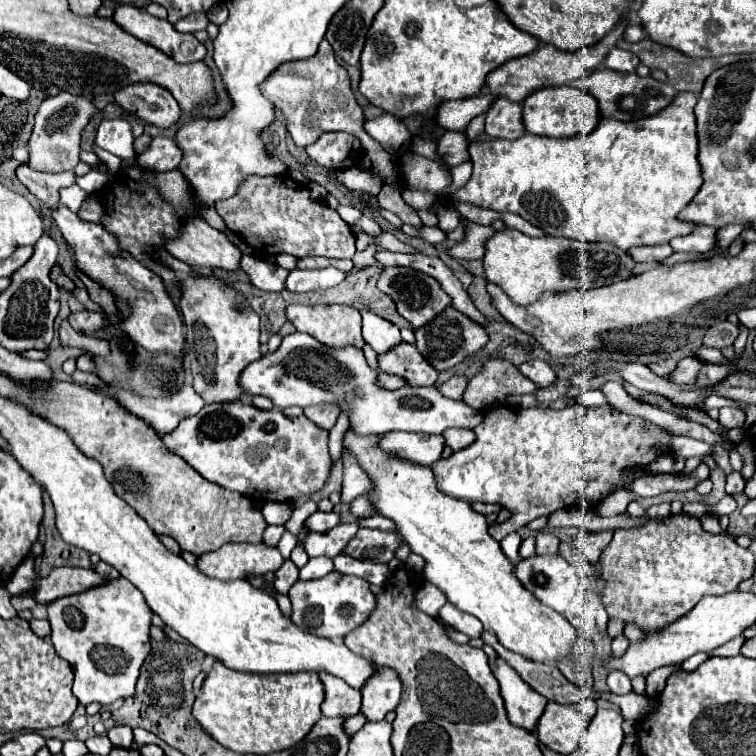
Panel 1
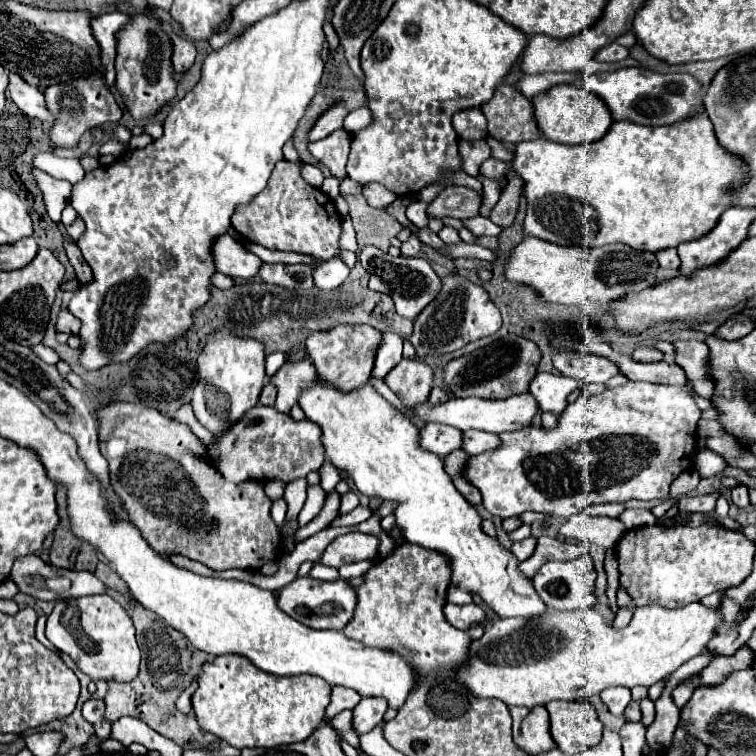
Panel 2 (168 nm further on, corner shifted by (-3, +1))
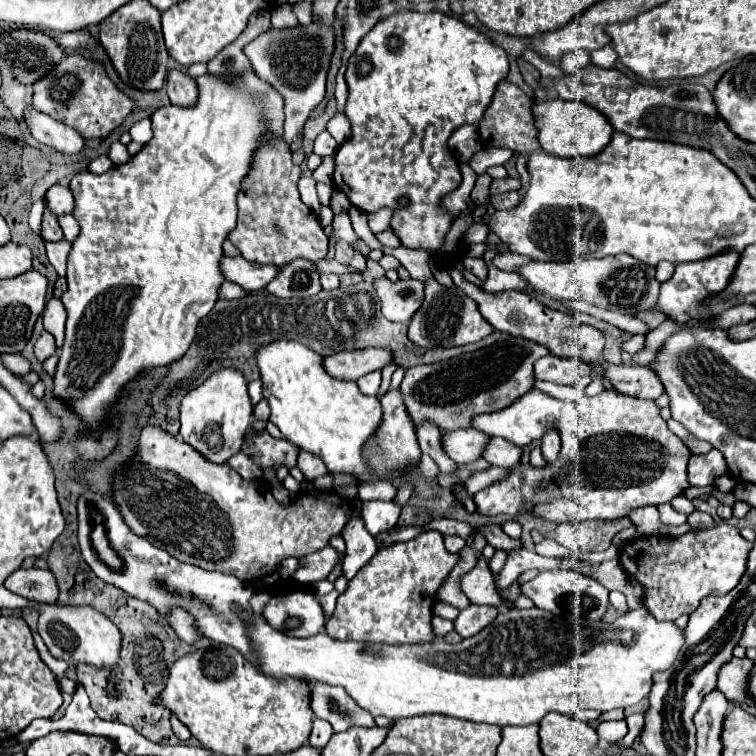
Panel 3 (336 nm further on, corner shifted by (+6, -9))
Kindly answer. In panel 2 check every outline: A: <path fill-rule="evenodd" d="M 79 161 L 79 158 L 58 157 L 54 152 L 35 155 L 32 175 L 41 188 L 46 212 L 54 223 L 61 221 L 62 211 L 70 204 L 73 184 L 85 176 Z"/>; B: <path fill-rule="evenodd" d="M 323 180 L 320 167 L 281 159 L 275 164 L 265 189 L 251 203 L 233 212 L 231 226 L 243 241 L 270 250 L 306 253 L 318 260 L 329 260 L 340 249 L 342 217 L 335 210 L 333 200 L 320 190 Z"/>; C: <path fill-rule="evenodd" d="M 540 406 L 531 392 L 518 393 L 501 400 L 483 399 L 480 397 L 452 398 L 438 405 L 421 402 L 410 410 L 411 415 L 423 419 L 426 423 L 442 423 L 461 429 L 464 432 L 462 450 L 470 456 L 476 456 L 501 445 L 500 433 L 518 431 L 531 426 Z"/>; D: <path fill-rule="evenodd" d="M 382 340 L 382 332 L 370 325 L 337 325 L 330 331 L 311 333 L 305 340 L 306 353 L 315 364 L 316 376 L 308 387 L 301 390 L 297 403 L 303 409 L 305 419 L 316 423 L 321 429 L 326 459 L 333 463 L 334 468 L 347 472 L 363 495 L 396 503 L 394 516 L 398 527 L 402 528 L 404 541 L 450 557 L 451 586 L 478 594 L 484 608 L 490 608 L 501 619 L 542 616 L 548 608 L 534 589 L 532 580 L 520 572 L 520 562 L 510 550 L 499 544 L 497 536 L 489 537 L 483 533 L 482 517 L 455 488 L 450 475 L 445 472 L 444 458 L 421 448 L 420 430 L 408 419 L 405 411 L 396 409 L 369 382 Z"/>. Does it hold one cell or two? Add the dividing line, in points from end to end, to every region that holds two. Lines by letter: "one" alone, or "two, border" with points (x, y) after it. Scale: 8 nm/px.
A: two, border (34, 168), (36, 167), (54, 178), (66, 179), (72, 184)
B: two, border (302, 163), (300, 174), (312, 186), (319, 189)
C: two, border (464, 432), (470, 429), (479, 429), (492, 432), (497, 436)
D: two, border (316, 374), (343, 391), (368, 382)

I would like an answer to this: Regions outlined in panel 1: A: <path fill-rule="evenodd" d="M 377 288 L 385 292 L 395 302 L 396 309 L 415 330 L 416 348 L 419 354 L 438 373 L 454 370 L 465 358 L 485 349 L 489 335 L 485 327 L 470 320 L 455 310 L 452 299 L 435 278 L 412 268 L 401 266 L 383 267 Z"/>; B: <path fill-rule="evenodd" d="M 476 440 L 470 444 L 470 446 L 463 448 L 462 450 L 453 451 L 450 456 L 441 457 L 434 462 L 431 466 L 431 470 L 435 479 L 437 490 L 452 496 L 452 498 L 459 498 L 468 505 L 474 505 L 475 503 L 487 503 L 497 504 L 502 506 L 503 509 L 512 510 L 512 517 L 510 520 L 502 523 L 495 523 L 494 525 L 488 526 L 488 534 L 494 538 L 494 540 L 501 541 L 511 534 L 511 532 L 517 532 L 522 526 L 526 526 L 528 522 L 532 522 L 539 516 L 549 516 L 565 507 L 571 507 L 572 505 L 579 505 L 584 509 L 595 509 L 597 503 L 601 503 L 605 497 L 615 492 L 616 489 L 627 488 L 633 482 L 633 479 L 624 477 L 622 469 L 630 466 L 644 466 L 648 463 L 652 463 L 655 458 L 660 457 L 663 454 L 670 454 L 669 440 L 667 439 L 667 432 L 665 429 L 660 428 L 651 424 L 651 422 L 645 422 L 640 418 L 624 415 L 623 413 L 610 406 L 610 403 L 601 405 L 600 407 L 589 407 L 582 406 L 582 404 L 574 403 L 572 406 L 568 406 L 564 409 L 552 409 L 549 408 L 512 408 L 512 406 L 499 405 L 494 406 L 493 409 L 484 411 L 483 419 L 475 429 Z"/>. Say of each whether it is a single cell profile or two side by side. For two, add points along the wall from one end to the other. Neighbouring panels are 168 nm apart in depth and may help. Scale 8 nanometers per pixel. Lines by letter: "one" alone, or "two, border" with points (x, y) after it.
A: two, border (450, 305), (432, 319), (415, 331)
B: one

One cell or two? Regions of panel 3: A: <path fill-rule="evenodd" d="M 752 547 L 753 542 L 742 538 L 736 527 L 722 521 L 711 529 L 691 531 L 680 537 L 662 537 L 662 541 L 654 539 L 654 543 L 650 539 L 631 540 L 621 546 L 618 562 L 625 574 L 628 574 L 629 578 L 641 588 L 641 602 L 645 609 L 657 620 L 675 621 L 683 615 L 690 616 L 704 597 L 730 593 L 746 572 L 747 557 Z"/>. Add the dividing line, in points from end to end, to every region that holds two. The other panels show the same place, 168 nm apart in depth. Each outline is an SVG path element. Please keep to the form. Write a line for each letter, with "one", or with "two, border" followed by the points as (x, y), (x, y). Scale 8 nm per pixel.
A: one

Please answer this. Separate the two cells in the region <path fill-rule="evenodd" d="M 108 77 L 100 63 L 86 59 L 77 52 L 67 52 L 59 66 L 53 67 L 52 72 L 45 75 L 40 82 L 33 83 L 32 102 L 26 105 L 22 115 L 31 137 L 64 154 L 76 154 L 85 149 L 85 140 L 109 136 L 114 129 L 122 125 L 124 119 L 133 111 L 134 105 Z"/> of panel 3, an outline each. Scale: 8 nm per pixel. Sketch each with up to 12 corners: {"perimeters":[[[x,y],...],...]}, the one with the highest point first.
{"perimeters":[[[67,52],[31,105],[78,131],[109,136],[133,111],[100,63]],[[36,110],[22,117],[36,141],[64,154],[85,149],[78,131]]]}

